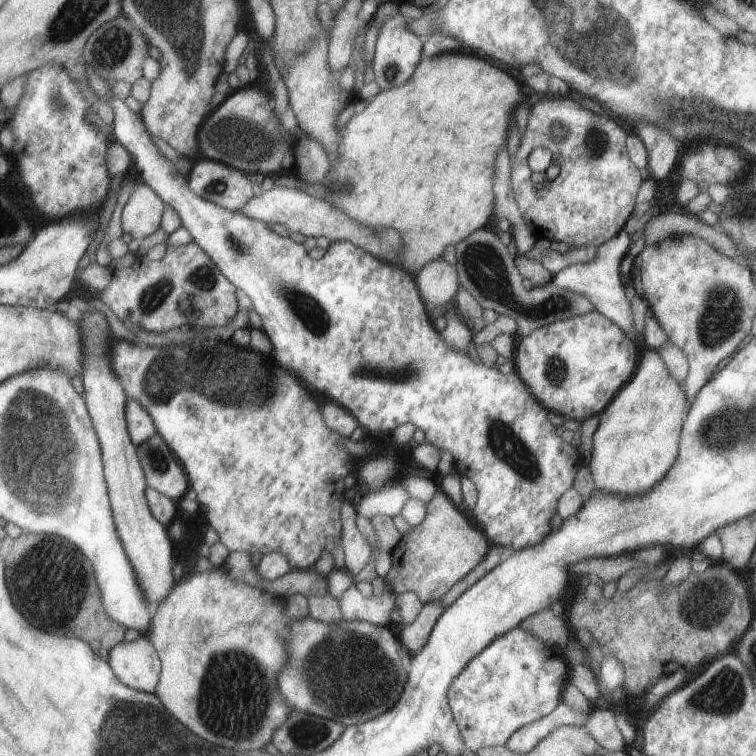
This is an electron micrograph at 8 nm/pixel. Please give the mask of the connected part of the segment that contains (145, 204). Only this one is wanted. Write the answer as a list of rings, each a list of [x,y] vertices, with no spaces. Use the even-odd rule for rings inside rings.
[[[143,182],[137,185],[121,215],[123,232],[141,242],[161,228],[161,219],[168,208],[147,185]]]

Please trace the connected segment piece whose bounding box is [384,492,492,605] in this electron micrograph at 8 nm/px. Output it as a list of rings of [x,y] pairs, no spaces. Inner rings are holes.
[[[437,492],[434,498],[426,504],[426,508],[425,520],[415,526],[412,532],[403,535],[394,549],[390,549],[392,568],[384,578],[396,595],[405,591],[414,591],[423,605],[440,601],[450,591],[450,588],[458,583],[458,580],[466,577],[478,564],[481,564],[492,546],[485,533],[478,530],[476,526],[472,528],[470,518],[464,516],[444,492]]]

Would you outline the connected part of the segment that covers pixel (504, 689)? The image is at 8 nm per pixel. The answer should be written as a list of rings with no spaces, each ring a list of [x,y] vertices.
[[[520,626],[496,638],[454,678],[448,692],[450,709],[465,748],[478,753],[478,750],[485,747],[506,745],[516,730],[550,715],[563,701],[563,692],[568,685],[571,670],[562,649],[549,647]]]

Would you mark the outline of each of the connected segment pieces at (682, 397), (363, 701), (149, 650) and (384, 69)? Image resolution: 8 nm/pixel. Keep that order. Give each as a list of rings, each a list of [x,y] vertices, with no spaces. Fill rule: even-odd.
[[[642,347],[634,377],[601,413],[601,422],[593,437],[593,454],[589,469],[595,490],[620,497],[638,497],[654,488],[678,458],[683,422],[688,408],[689,401],[683,386],[674,376],[670,376],[658,350]]]
[[[310,615],[294,618],[287,639],[289,663],[277,679],[279,692],[294,710],[322,718],[340,718],[345,728],[356,726],[380,716],[400,699],[407,682],[401,648],[390,626],[346,620],[323,624]]]
[[[147,634],[140,635],[132,642],[116,644],[110,652],[108,662],[125,686],[146,693],[156,691],[161,661]]]
[[[399,12],[393,18],[388,18],[380,30],[376,44],[376,55],[373,61],[376,83],[381,91],[390,91],[404,85],[416,71],[418,64],[423,60],[422,50],[424,39],[413,34],[407,26],[408,18]]]

